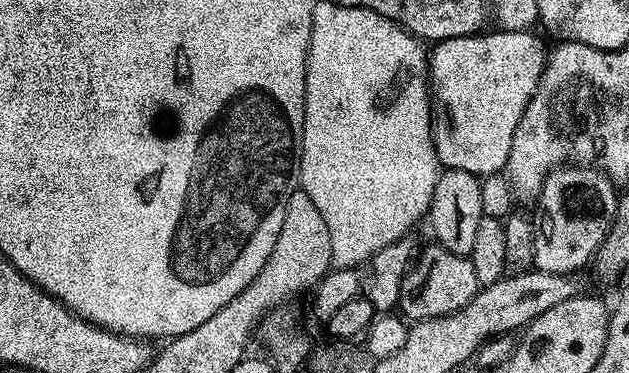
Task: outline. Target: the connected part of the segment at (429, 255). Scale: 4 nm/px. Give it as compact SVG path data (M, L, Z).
M438 244L430 245L424 245L418 251L418 257L411 263L400 286L397 310L412 323L449 316L465 308L465 304L469 304L469 300L473 300L473 296L481 289L470 257L449 252Z

